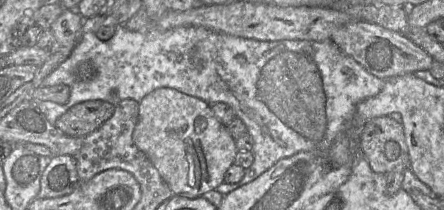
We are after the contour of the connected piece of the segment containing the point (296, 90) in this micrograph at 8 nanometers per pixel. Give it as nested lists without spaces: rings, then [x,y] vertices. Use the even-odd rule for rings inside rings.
[[[124,25],[117,26],[115,34],[107,41],[99,39],[95,33],[82,33],[80,39],[69,57],[50,75],[48,75],[42,82],[42,87],[52,87],[57,85],[66,85],[70,88],[70,96],[65,104],[58,104],[52,101],[37,102],[38,108],[45,115],[47,120],[54,125],[59,117],[61,117],[72,106],[85,101],[106,101],[112,105],[117,105],[126,99],[133,99],[138,103],[151,92],[159,88],[171,88],[186,95],[199,98],[209,105],[215,103],[226,103],[230,105],[235,111],[236,117],[240,118],[246,125],[247,132],[253,138],[252,152],[254,154],[254,161],[252,165],[245,169],[243,178],[237,182],[239,186],[243,186],[255,180],[262,173],[271,168],[277,161],[282,158],[290,157],[301,151],[324,151],[328,149],[337,137],[345,133],[351,126],[356,114],[357,105],[371,97],[376,96],[384,87],[385,79],[376,77],[369,73],[360,63],[354,58],[345,54],[338,46],[329,41],[309,41],[309,40],[280,40],[280,41],[260,41],[256,39],[249,39],[226,35],[211,31],[203,27],[177,27],[163,32],[149,31],[145,33],[130,31]],[[84,62],[91,62],[96,70],[95,76],[88,81],[79,79],[77,76],[77,68]]]

